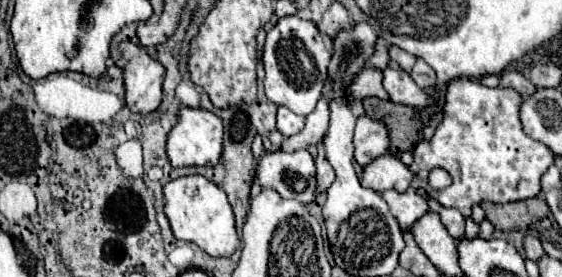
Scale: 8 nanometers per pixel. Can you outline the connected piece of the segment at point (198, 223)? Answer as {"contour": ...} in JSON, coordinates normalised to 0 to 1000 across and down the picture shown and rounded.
{"contour":[[[358,632],[319,639],[294,668],[294,776],[304,805],[308,848],[326,870],[340,870],[368,906],[375,928],[411,928],[425,892],[425,848],[418,834],[418,776],[393,675]]]}

